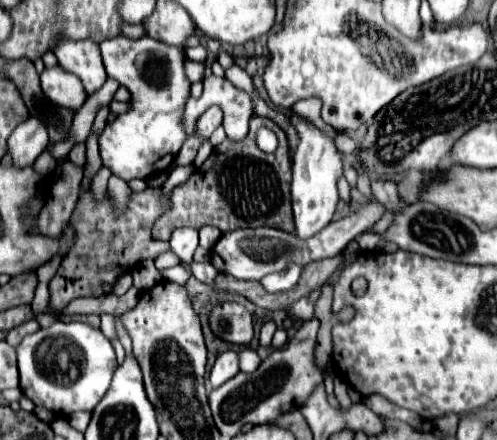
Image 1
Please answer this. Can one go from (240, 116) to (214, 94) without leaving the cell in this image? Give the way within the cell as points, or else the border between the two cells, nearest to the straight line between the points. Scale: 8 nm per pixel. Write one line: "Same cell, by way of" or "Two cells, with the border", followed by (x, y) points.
Same cell, by way of (226, 104)

